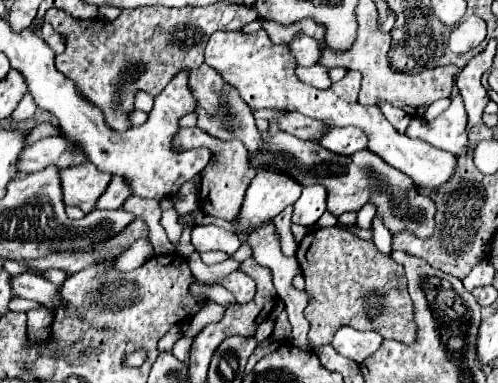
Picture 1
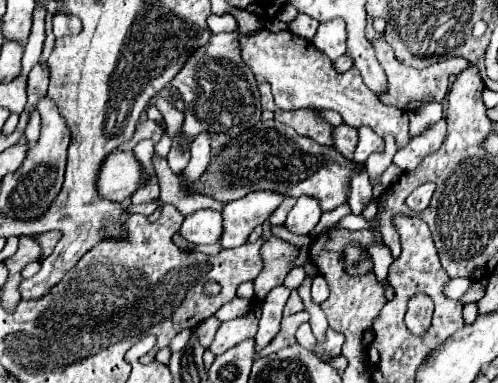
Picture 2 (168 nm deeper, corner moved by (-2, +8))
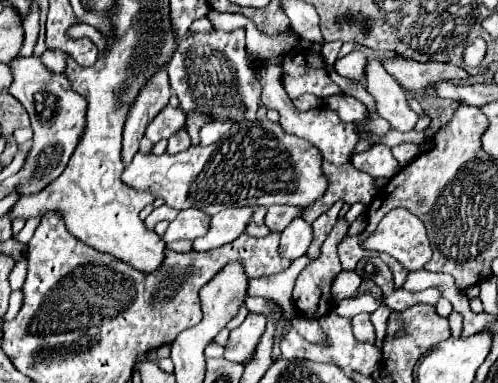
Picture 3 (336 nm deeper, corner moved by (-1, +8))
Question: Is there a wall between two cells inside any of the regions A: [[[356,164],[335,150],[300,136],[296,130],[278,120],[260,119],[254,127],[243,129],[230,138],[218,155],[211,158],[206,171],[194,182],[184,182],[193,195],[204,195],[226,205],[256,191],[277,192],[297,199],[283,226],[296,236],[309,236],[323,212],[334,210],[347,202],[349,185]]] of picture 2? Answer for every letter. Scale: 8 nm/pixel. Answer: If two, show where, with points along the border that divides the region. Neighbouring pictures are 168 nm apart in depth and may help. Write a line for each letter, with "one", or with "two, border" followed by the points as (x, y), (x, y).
A: two, border (297, 199), (302, 195), (314, 198), (322, 212)

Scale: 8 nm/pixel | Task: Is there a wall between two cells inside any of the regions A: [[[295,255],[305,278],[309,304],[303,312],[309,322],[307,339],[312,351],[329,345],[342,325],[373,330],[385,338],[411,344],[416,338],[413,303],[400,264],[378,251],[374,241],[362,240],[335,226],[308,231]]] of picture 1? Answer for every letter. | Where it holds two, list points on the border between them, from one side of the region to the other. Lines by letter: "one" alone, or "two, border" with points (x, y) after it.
A: one

